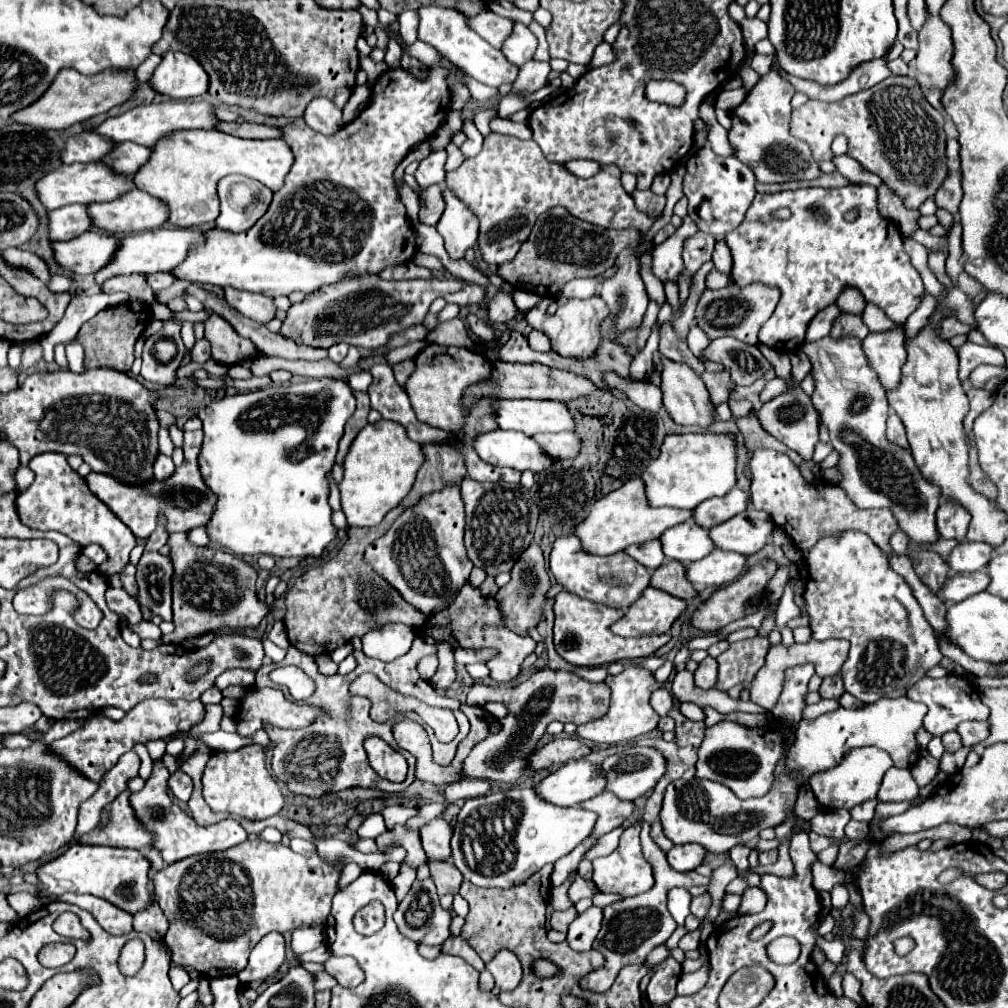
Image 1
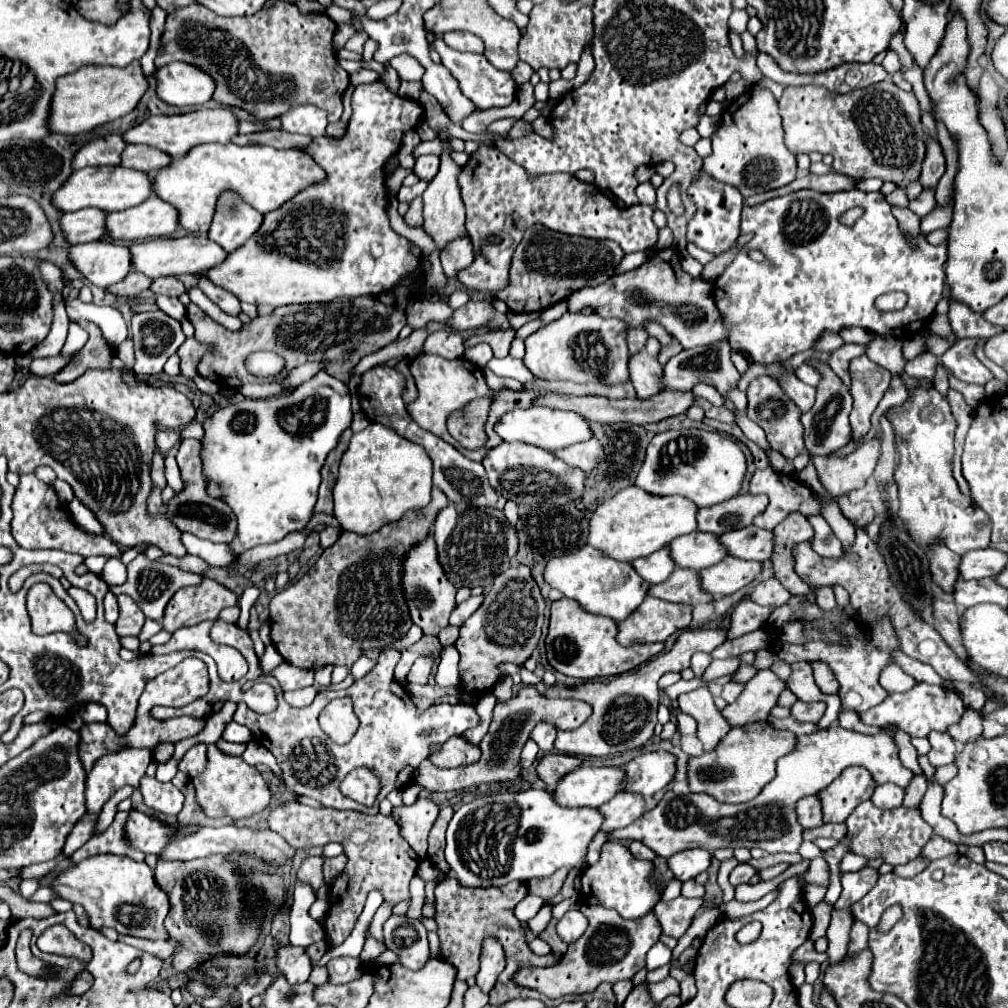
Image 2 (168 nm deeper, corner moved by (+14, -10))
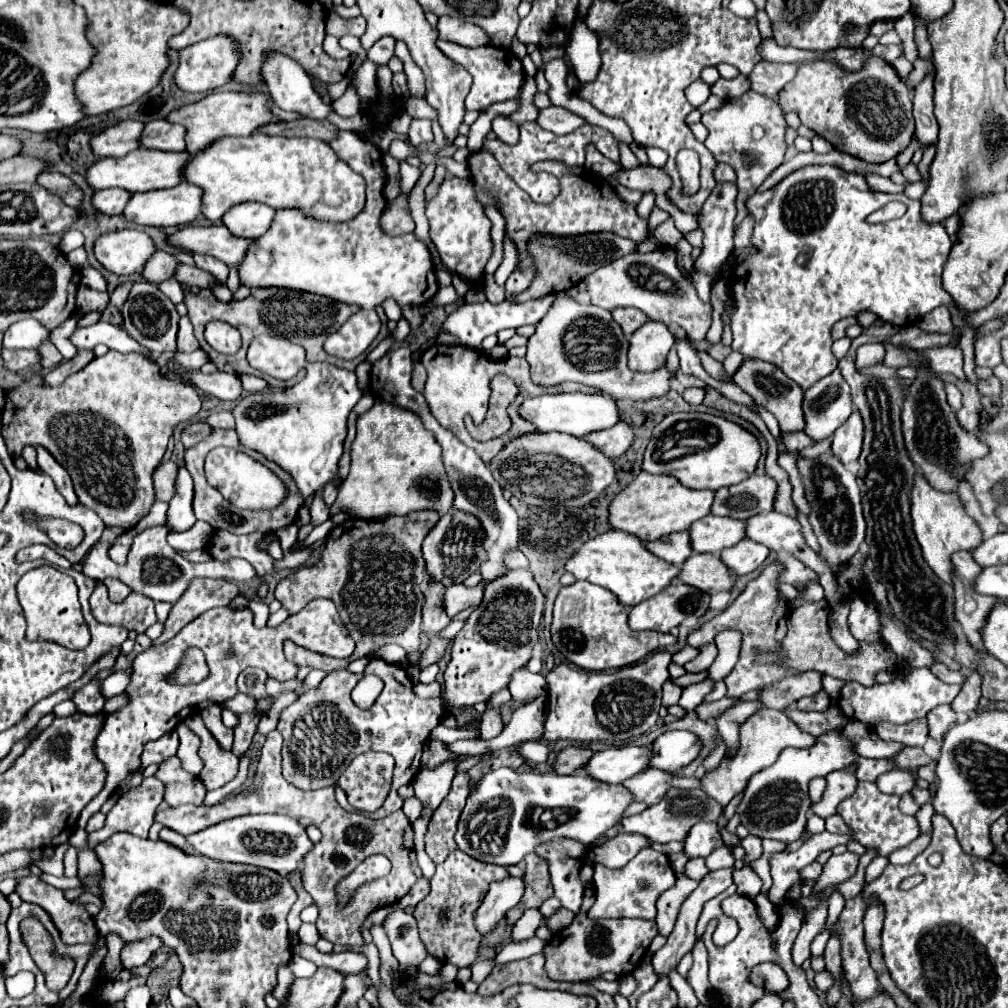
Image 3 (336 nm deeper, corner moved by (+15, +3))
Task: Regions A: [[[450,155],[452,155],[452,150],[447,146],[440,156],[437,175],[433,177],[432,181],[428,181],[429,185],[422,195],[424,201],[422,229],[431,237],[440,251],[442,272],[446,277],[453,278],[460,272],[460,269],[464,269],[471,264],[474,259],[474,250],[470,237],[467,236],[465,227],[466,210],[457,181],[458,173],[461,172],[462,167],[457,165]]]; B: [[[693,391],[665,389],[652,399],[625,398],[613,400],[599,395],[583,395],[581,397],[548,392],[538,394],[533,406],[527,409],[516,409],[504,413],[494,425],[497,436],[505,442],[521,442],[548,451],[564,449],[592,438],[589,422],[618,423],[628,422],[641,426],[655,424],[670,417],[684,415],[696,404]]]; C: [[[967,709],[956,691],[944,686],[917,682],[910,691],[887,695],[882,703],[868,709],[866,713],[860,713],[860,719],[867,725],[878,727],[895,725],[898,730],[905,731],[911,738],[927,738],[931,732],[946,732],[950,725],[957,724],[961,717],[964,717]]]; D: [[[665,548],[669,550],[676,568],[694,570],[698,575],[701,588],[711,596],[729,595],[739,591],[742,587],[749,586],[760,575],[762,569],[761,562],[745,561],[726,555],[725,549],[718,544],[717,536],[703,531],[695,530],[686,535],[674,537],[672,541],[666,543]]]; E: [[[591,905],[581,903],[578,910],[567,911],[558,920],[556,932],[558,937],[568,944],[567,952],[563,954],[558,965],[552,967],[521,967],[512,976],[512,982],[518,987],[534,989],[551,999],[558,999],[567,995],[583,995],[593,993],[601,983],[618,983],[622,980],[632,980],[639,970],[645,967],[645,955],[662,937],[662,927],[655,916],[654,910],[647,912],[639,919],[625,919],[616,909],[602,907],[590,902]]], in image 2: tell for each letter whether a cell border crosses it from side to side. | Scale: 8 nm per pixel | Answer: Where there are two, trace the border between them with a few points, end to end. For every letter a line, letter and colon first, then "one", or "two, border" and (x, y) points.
A: two, border (466, 236), (453, 240), (440, 252)
B: two, border (533, 405), (572, 410), (580, 414), (588, 422)
C: one
D: two, border (726, 555), (711, 564), (696, 572)
E: two, border (580, 909), (580, 912), (587, 920), (586, 928), (579, 938), (568, 944)

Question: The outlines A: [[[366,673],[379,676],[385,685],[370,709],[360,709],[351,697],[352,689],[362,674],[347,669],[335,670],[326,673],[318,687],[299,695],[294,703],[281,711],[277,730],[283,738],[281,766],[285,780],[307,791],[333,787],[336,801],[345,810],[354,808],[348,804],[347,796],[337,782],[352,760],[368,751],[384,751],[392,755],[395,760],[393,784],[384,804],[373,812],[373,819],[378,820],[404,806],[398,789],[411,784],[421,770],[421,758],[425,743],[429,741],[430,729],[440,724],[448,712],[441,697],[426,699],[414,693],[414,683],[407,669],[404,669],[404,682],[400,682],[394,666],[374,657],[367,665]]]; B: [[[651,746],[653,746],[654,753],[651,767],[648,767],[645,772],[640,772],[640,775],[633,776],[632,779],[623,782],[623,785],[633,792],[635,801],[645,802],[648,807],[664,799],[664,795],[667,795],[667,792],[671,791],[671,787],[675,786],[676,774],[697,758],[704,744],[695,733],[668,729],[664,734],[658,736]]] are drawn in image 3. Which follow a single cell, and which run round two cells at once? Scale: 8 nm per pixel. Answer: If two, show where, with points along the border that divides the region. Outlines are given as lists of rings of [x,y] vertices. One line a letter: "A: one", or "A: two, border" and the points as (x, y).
A: one
B: two, border (651, 767), (662, 768), (665, 771), (676, 773)

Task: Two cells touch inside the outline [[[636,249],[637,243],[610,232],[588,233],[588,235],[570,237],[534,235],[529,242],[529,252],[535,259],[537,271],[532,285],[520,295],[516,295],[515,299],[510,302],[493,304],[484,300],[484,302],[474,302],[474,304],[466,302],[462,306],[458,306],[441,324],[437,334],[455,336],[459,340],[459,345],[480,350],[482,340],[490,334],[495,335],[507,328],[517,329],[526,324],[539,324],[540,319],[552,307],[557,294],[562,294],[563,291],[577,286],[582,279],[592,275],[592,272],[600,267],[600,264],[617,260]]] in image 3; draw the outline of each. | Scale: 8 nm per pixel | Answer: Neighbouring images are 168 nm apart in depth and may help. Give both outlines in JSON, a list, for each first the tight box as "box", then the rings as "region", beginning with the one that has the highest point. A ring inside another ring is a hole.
[{"box":[515,232,637,303],"region":[[[610,232],[588,233],[570,237],[549,235],[534,235],[529,242],[529,252],[535,259],[536,276],[532,285],[516,295],[515,301],[523,303],[532,299],[543,299],[543,296],[562,294],[592,275],[600,264],[612,262],[630,254],[637,249],[637,243],[632,240],[616,236]]]},{"box":[438,294,557,350],"region":[[[557,294],[543,296],[543,299],[532,299],[523,303],[517,303],[517,301],[504,301],[497,304],[493,304],[488,300],[484,302],[474,302],[462,304],[451,312],[443,322],[438,330],[438,335],[443,333],[444,335],[455,336],[459,340],[459,345],[467,346],[468,348],[475,348],[475,350],[481,349],[482,340],[484,340],[490,334],[497,334],[498,332],[513,328],[517,329],[526,324],[539,324],[540,319],[548,313],[548,309],[552,307],[554,300],[556,300]]]}]

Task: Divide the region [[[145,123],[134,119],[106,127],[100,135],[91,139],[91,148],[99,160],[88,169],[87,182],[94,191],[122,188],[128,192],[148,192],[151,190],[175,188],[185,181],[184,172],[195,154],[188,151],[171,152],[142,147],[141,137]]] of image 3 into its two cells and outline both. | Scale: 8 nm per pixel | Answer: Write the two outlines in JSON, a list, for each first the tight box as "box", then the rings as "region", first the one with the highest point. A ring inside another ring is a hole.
[{"box":[91,119,145,158],"region":[[[134,119],[124,121],[106,127],[100,135],[91,139],[91,148],[96,157],[121,158],[132,150],[142,147],[141,137],[145,123]]]},{"box":[87,147,195,192],"region":[[[145,147],[132,150],[121,158],[102,157],[88,169],[87,182],[94,191],[122,188],[128,192],[148,192],[151,190],[175,188],[185,181],[184,172],[195,154],[188,151],[171,152]]]}]

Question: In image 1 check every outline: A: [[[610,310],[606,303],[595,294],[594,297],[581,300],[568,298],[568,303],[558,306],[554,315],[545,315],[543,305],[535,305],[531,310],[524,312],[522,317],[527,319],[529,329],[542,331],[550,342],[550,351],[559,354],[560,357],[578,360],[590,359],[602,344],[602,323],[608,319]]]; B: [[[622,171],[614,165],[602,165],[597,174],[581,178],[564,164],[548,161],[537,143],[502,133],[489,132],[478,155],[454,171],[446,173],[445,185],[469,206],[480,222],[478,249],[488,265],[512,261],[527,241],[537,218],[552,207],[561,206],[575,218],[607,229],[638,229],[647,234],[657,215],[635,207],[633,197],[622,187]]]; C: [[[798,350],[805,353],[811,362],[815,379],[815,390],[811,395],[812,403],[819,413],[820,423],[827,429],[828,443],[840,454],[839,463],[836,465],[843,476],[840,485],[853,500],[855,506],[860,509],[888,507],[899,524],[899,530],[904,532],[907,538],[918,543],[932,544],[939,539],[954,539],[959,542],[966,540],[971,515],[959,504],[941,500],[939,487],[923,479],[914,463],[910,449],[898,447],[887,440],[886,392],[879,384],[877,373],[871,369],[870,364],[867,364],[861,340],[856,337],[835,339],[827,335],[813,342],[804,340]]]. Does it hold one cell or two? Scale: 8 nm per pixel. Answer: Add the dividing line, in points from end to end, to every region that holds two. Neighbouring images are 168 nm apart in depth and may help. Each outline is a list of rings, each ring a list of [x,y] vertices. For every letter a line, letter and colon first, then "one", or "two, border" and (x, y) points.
A: one
B: one
C: two, border (941, 500), (935, 512), (936, 531), (940, 538)

